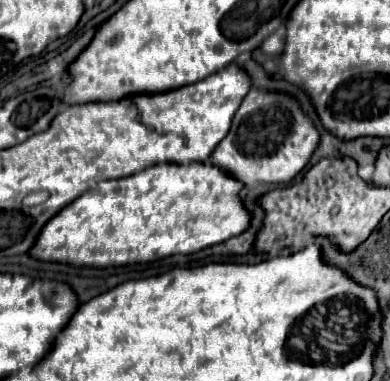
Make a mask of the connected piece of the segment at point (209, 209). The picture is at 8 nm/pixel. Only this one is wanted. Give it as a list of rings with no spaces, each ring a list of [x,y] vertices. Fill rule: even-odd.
[[[210,163],[194,165],[152,165],[132,177],[120,181],[98,183],[88,193],[82,193],[68,209],[56,213],[48,225],[40,231],[36,245],[32,245],[32,259],[66,263],[72,267],[122,267],[134,263],[152,263],[170,255],[188,255],[204,247],[222,243],[230,237],[240,235],[248,227],[248,211],[240,199],[242,183],[234,181],[230,175],[220,171]]]

